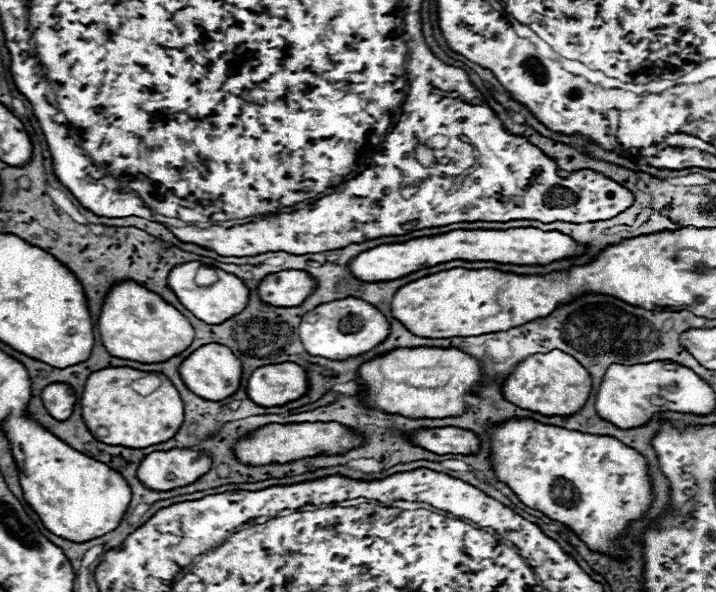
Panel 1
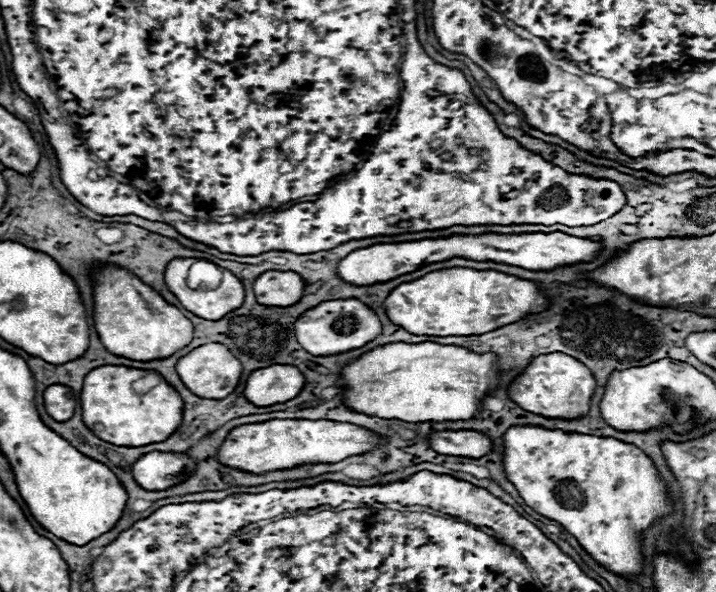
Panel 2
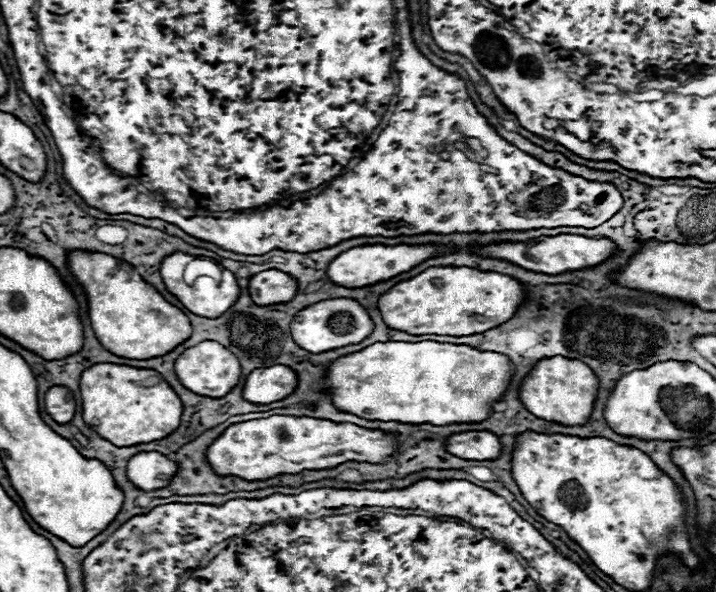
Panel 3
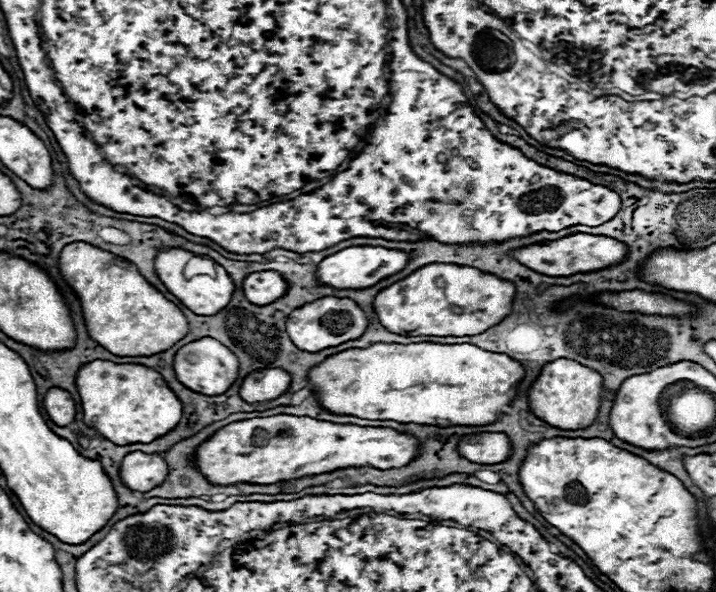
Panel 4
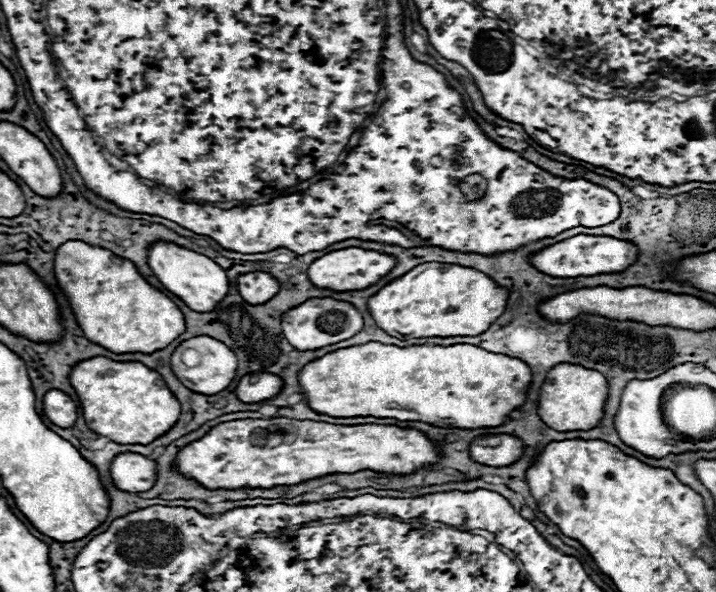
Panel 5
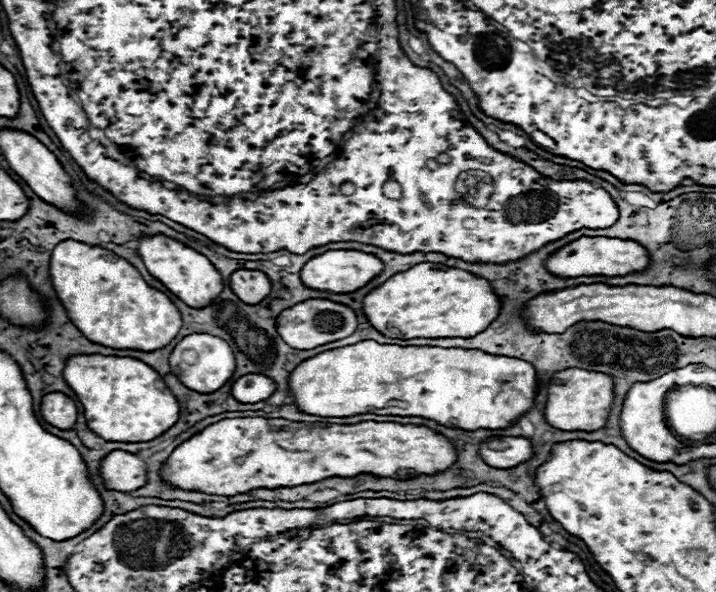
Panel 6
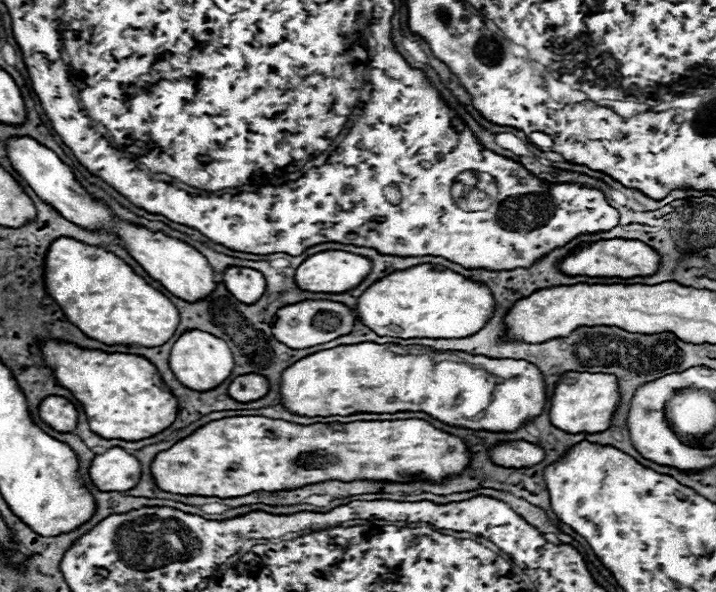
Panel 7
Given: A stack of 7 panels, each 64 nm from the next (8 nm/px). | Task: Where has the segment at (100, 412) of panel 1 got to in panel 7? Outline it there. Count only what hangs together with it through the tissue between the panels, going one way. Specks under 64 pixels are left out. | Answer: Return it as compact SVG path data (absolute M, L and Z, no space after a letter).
M46 342L42 352L46 364L54 368L58 384L82 402L90 430L106 440L144 440L166 430L178 416L176 396L164 384L156 366L142 356L82 350L58 342Z

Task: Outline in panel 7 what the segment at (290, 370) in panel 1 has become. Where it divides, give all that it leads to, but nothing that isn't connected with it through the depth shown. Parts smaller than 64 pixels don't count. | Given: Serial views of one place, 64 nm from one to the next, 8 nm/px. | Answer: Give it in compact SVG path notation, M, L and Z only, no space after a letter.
M238 376L228 388L230 396L234 396L238 402L254 402L266 396L268 390L270 382L264 376Z

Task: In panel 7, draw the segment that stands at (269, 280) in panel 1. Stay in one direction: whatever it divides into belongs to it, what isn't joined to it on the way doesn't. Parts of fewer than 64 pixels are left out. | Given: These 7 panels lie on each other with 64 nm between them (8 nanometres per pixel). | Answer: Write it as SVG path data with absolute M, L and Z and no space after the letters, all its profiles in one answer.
M232 266L224 272L222 282L226 284L226 288L230 288L232 296L236 296L238 300L242 300L244 304L254 304L260 300L260 296L266 290L266 280L264 274L252 268L238 268Z

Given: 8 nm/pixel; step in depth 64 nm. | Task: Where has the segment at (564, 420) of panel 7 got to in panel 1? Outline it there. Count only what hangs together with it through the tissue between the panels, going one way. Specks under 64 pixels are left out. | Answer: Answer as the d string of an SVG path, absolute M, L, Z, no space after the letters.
M550 350L546 354L530 354L518 362L502 384L502 396L512 404L542 416L570 416L582 408L590 388L590 374L582 368L582 364L578 364L578 360L562 350Z

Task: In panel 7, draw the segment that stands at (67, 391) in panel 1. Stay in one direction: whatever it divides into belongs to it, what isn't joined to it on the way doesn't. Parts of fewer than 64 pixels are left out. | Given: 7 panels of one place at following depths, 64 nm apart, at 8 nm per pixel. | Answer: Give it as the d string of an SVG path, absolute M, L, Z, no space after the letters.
M46 396L40 404L40 418L58 432L72 432L78 422L78 412L66 398Z

